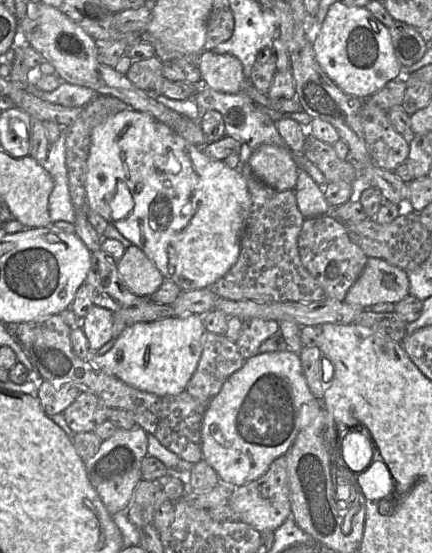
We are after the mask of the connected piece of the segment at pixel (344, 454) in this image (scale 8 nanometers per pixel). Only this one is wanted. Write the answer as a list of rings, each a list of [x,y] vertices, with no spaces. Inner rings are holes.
[[[349,432],[341,444],[341,457],[352,472],[360,473],[373,460],[372,442],[359,432]]]

